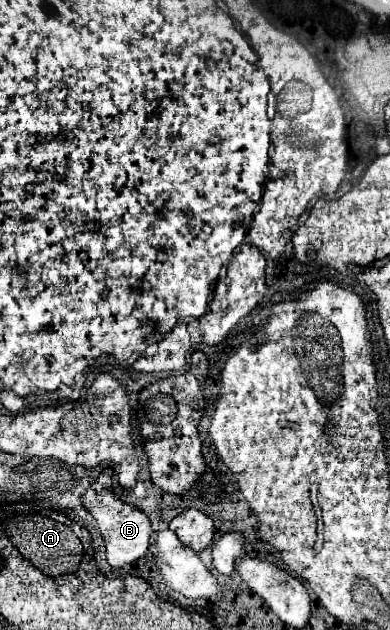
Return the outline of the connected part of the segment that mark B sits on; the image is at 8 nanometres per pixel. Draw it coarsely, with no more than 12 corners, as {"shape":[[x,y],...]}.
{"shape":[[106,469],[82,503],[98,521],[106,559],[122,567],[146,555],[152,523],[120,501]]}

